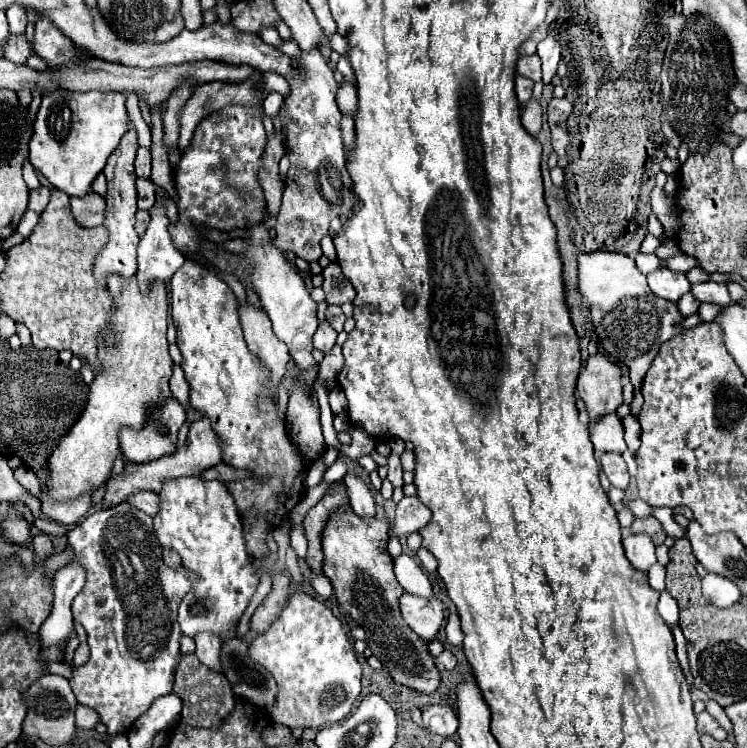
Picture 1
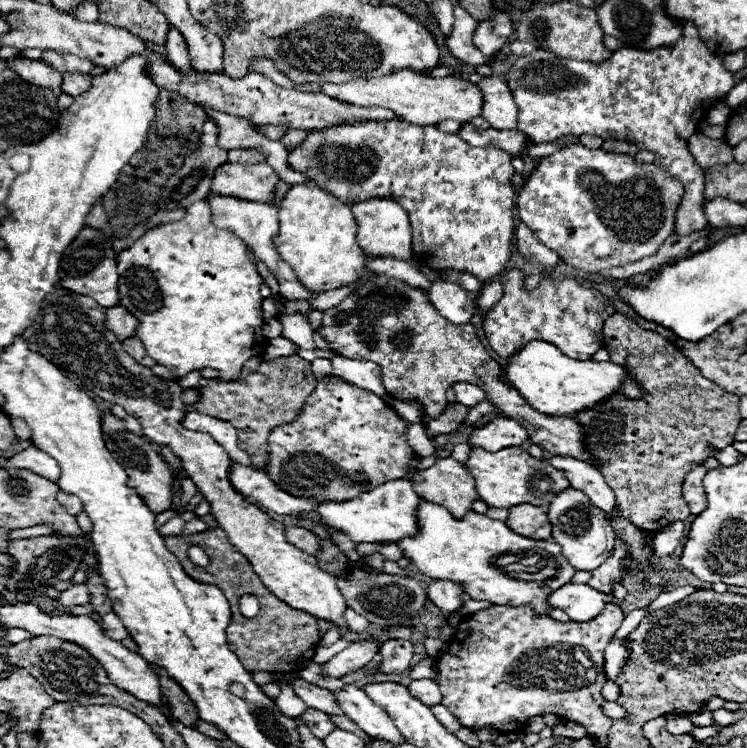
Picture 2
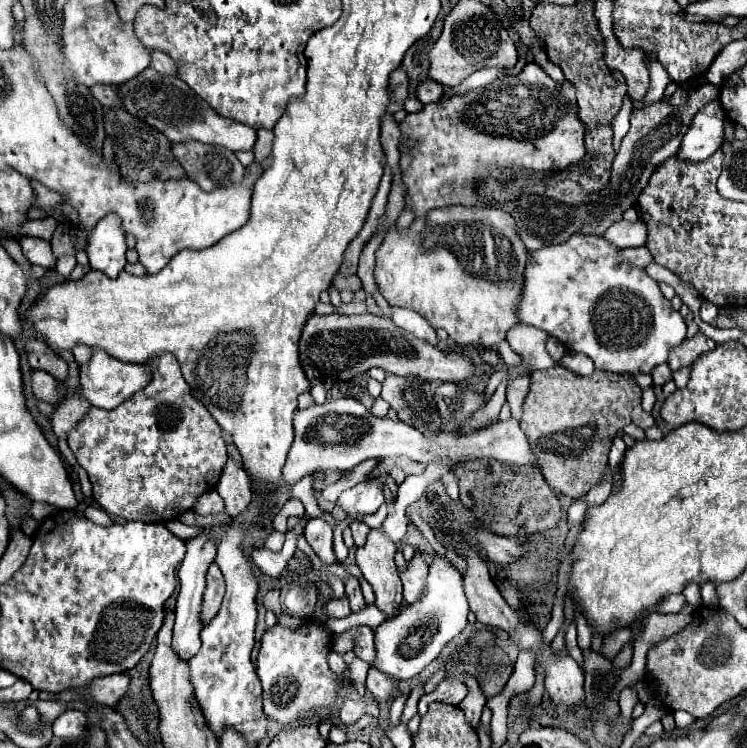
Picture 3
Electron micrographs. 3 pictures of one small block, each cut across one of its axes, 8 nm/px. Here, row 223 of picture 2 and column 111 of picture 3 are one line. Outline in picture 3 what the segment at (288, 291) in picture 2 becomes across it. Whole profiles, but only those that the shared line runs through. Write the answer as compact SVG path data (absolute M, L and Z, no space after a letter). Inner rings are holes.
M104 216L90 230L90 246L86 254L94 270L102 270L106 276L116 278L126 264L126 232L122 232L122 222L118 216Z

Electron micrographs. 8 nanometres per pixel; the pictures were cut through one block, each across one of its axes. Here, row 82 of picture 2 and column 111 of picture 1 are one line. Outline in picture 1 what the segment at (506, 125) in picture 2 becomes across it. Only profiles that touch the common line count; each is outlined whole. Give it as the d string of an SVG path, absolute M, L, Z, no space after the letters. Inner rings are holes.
M202 418L198 422L194 422L190 426L188 432L188 440L184 442L184 446L180 446L174 454L170 456L162 456L158 460L136 464L134 462L126 462L122 472L114 478L108 480L106 484L106 494L104 494L104 502L108 506L116 506L120 502L124 502L128 496L142 492L142 490L150 490L150 492L160 492L162 484L168 480L176 480L176 478L184 478L184 476L200 476L200 472L216 466L222 462L222 448L220 448L220 438L214 434L210 420Z

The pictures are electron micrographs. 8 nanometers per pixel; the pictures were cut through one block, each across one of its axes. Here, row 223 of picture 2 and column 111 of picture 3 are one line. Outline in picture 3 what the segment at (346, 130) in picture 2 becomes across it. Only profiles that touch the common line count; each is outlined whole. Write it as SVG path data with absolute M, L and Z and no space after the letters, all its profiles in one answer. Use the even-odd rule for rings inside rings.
M170 352L148 360L146 366L150 370L150 382L114 410L88 410L68 434L68 446L78 464L88 472L94 500L104 512L126 520L166 524L192 510L198 496L216 488L228 460L228 444L222 438L218 422L206 412L206 406L200 400L194 400L190 384L182 380L178 360L174 360Z

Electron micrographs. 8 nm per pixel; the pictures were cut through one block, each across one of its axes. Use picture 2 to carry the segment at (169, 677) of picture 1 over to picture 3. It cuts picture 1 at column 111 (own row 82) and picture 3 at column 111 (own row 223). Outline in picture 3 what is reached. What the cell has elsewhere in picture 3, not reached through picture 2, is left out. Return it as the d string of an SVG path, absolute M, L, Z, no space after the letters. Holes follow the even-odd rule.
M122 672L118 676L104 676L96 678L90 684L90 698L94 702L106 704L106 706L116 706L118 700L128 692L130 686L130 674Z

